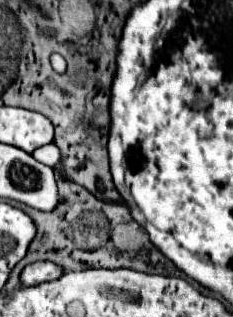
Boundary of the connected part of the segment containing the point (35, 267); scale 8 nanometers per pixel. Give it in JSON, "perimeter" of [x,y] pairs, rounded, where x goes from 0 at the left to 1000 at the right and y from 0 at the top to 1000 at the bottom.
{"perimeter":[[[155,823],[94,855],[94,893],[103,899],[163,899],[163,893],[197,893],[197,886],[240,886],[266,874],[266,861],[275,861],[275,849],[240,830]]]}

